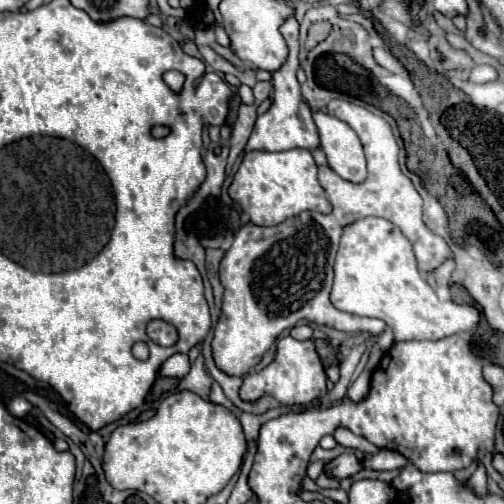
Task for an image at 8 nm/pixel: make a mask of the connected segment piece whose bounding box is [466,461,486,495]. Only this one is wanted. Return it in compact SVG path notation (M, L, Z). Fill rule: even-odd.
M478 461L478 469L476 473L466 481L470 489L474 489L478 495L486 495L486 469L482 465L482 461Z

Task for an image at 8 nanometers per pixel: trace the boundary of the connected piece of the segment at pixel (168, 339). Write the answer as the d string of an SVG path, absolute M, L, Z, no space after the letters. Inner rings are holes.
M152 321L148 325L148 337L162 347L170 347L178 341L178 331L174 325L166 323L166 321Z

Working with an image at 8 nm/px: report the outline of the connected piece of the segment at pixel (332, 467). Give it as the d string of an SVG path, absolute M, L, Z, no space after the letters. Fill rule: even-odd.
M350 453L338 455L336 459L332 459L332 461L328 461L324 465L324 473L328 477L338 479L338 481L340 479L346 479L346 477L352 477L358 469L360 469L360 461L354 455L350 455Z

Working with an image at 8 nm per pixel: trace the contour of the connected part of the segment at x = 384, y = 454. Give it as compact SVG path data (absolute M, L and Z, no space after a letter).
M379 449L374 455L369 455L369 468L375 471L402 469L406 465L406 457L398 451Z

